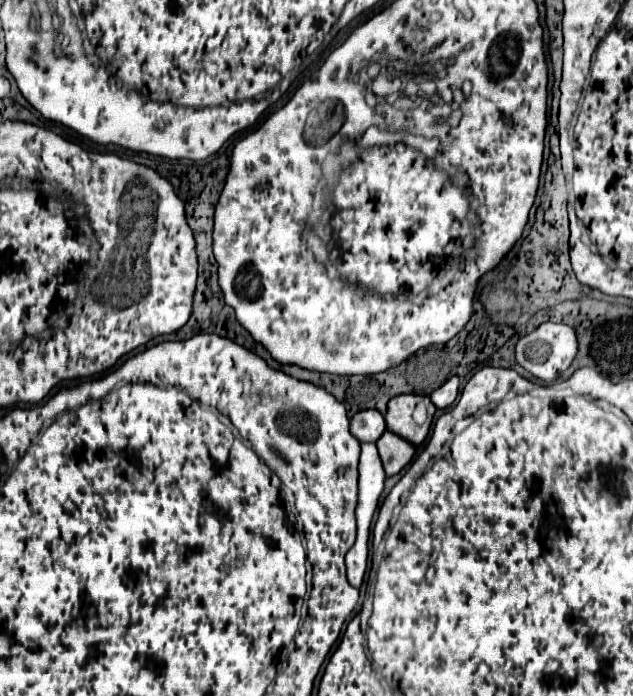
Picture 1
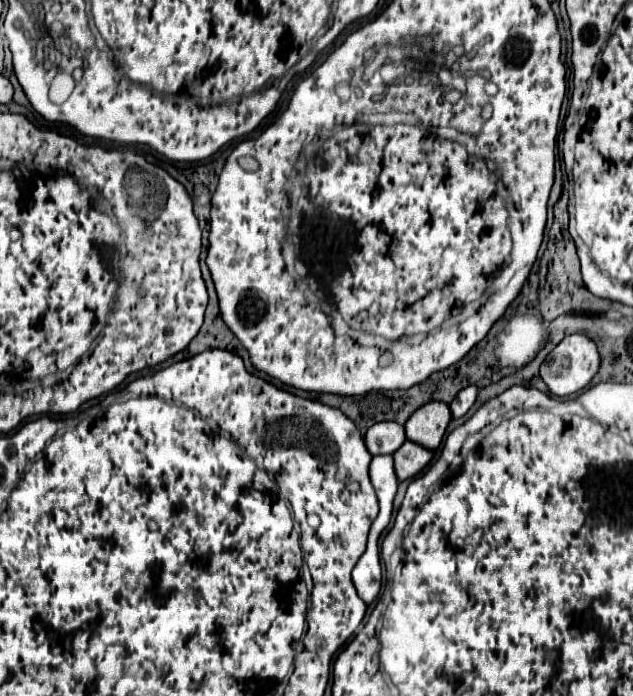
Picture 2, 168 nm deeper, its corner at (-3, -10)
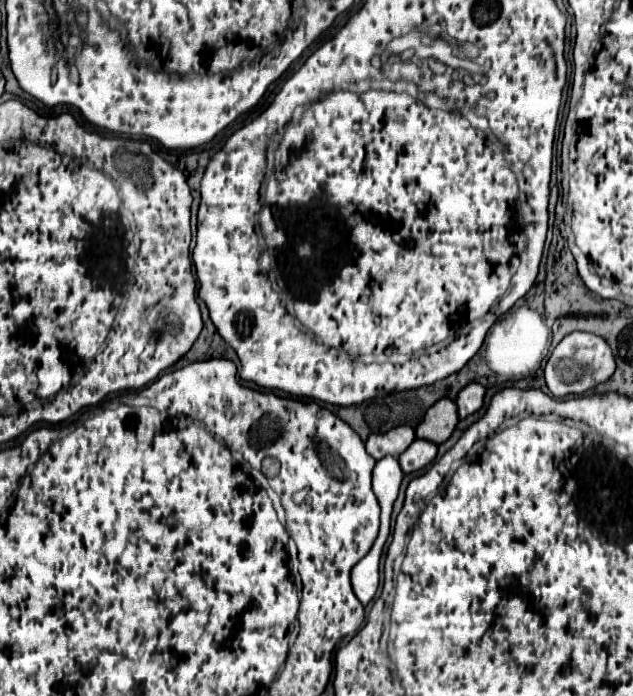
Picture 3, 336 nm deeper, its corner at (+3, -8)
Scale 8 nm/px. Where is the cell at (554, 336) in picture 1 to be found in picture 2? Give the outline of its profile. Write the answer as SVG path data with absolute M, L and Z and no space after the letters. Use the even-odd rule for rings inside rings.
M569 334L565 336L545 358L539 368L539 376L547 384L547 388L557 396L569 396L581 388L585 388L599 368L599 352L593 340L583 334Z

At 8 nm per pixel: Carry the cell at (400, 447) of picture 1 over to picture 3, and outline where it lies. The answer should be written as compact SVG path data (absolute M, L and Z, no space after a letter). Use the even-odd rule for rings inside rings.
M415 440L401 456L399 456L399 464L403 468L403 472L417 472L421 468L425 468L427 464L431 464L437 456L437 446L433 442L427 440Z

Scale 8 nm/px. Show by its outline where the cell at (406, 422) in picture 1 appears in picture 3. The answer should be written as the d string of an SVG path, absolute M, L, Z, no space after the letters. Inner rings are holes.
M441 398L427 410L423 422L417 426L417 438L429 440L433 444L443 444L457 428L457 422L457 404L449 398Z

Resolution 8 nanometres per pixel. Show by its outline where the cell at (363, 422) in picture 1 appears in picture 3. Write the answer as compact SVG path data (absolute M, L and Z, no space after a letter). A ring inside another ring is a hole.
M407 424L403 426L397 426L385 434L371 434L369 440L365 442L367 446L367 452L375 458L375 460L381 460L383 456L399 456L403 454L409 444L415 440L415 430Z

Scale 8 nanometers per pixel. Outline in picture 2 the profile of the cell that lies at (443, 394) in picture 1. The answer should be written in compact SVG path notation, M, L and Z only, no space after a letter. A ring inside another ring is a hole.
M467 386L467 388L463 388L463 390L453 398L453 402L449 404L451 416L453 416L453 418L465 416L467 410L473 406L475 398L477 398L477 386Z

